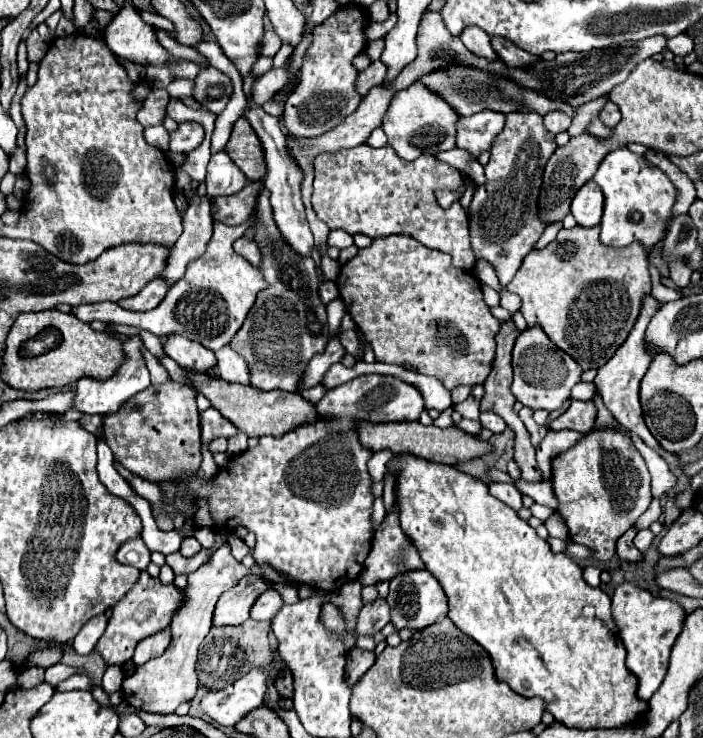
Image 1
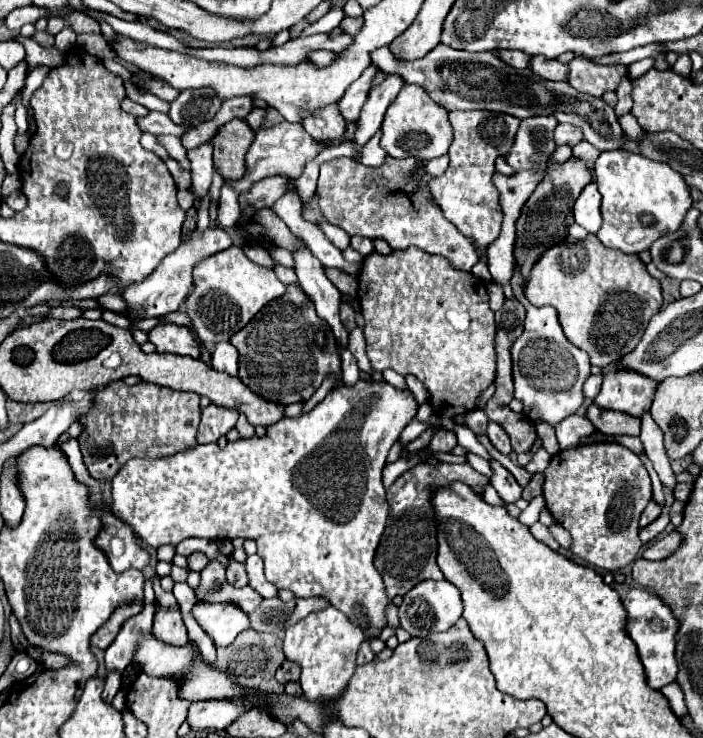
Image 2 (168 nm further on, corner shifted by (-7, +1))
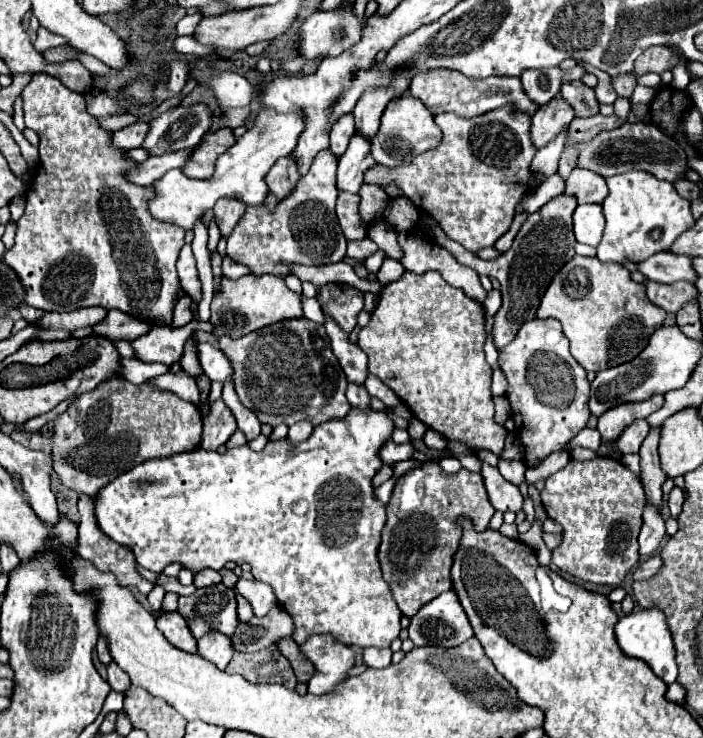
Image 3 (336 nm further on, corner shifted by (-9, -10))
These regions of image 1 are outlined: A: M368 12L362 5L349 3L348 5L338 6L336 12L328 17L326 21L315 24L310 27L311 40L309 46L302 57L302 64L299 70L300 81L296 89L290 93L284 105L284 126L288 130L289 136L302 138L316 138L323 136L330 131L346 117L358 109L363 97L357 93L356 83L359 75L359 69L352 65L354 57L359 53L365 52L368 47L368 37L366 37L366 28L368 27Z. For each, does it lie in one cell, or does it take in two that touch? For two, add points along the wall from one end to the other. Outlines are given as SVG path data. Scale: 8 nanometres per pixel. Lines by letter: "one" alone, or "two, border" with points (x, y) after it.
A: one

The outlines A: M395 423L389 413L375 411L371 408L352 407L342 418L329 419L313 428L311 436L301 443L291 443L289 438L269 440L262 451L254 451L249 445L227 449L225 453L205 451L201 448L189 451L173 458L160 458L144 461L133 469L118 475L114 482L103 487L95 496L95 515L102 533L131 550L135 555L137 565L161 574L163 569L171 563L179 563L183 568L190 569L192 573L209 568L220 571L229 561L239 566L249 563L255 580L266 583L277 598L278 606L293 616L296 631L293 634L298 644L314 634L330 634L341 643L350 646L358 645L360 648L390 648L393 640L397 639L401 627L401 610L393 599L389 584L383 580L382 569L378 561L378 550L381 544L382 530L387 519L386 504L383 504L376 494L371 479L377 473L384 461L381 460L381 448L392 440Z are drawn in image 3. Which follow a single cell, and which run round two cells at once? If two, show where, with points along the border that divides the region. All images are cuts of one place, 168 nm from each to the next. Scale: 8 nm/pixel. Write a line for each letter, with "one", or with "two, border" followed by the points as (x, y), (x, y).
A: one

